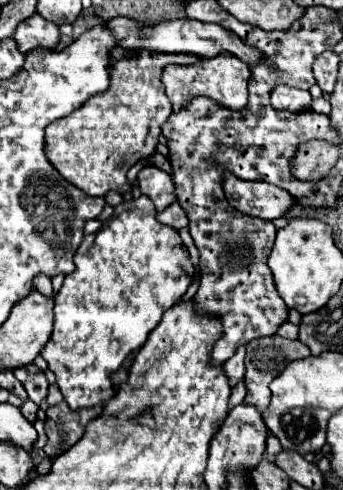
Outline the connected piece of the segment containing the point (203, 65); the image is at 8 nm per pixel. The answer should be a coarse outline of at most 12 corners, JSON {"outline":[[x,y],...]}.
{"outline":[[230,53],[162,75],[174,113],[204,95],[220,107],[248,105],[250,67]]}

